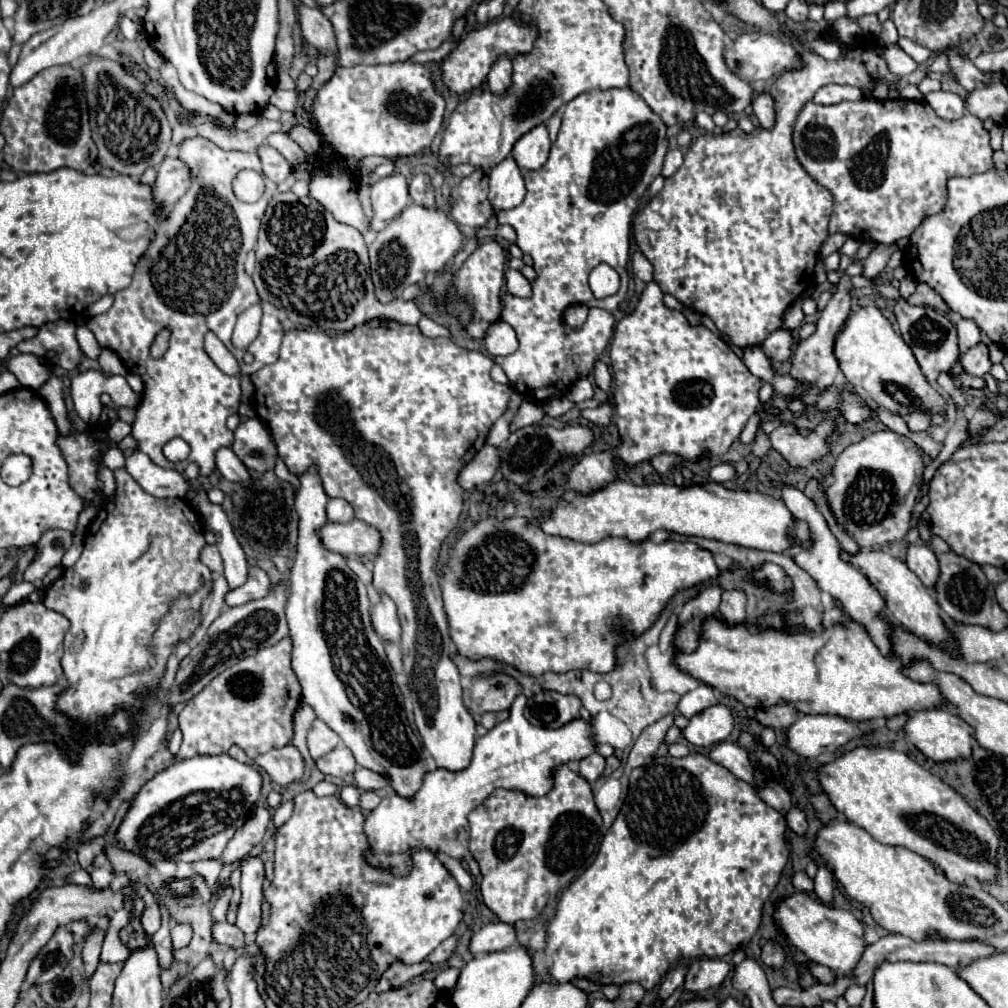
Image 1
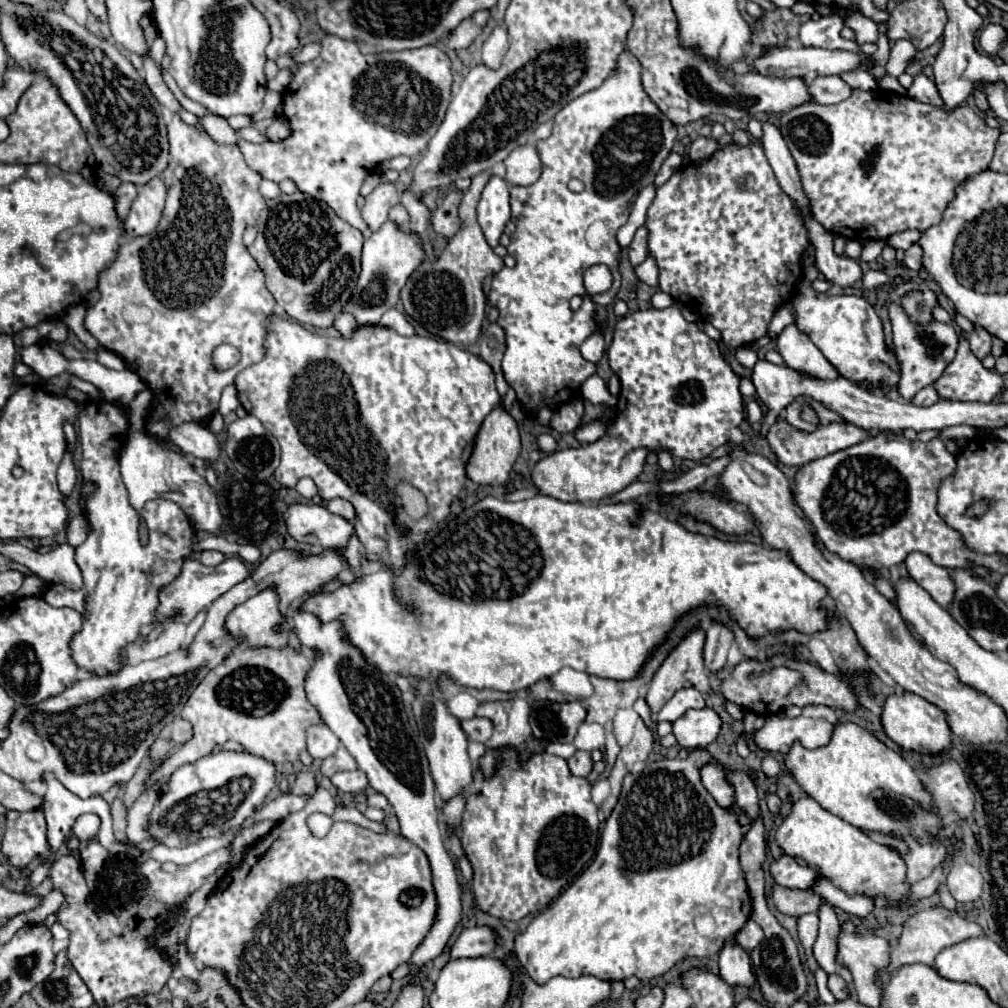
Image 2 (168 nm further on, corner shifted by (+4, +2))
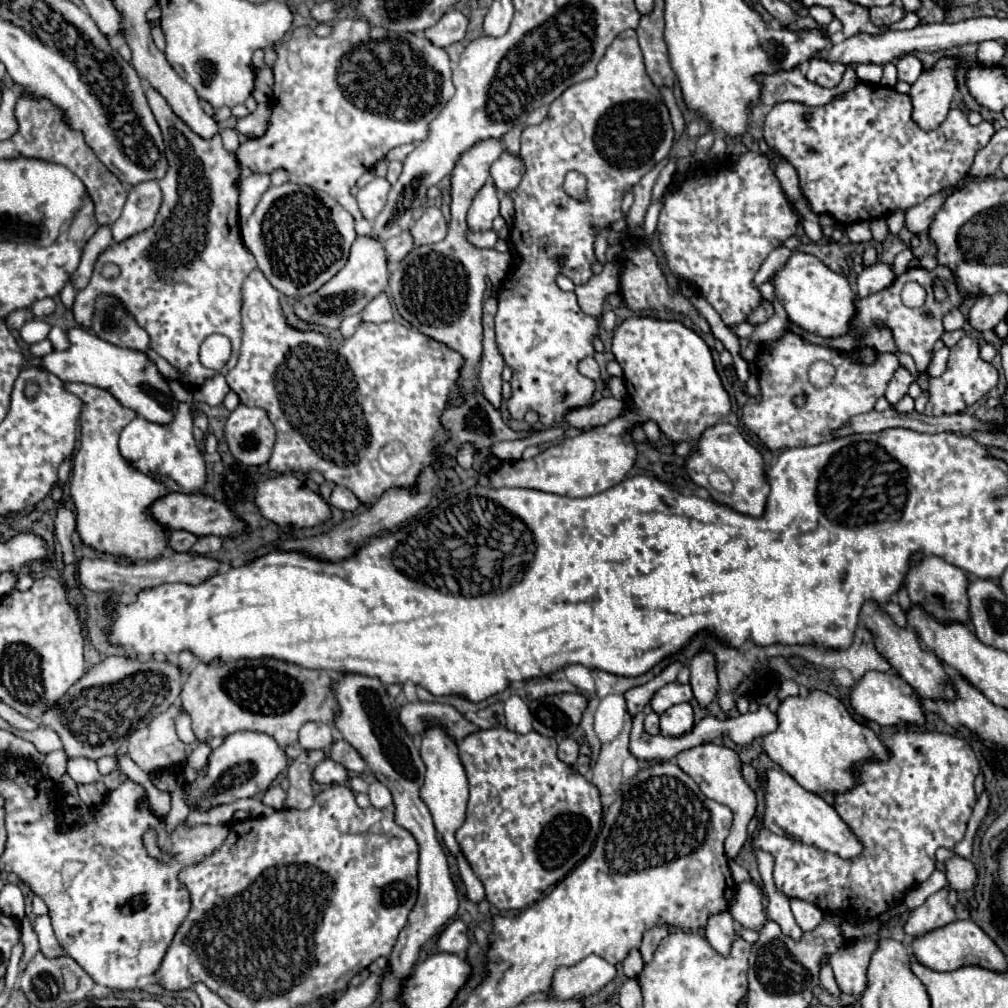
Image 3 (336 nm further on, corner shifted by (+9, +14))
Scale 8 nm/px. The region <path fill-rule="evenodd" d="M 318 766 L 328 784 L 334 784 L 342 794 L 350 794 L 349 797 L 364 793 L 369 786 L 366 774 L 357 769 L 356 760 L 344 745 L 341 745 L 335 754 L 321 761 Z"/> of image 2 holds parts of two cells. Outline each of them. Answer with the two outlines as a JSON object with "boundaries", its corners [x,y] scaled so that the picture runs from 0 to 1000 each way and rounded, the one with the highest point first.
{"boundaries":[[[[338,739],[338,742],[335,742],[332,748],[322,752],[315,760],[317,760],[317,766],[322,770],[321,773],[325,774],[335,766],[353,764],[354,756],[341,739]]],[[[359,764],[335,766],[324,774],[325,778],[329,777],[339,788],[347,788],[346,791],[361,787],[366,780],[365,772]]]]}

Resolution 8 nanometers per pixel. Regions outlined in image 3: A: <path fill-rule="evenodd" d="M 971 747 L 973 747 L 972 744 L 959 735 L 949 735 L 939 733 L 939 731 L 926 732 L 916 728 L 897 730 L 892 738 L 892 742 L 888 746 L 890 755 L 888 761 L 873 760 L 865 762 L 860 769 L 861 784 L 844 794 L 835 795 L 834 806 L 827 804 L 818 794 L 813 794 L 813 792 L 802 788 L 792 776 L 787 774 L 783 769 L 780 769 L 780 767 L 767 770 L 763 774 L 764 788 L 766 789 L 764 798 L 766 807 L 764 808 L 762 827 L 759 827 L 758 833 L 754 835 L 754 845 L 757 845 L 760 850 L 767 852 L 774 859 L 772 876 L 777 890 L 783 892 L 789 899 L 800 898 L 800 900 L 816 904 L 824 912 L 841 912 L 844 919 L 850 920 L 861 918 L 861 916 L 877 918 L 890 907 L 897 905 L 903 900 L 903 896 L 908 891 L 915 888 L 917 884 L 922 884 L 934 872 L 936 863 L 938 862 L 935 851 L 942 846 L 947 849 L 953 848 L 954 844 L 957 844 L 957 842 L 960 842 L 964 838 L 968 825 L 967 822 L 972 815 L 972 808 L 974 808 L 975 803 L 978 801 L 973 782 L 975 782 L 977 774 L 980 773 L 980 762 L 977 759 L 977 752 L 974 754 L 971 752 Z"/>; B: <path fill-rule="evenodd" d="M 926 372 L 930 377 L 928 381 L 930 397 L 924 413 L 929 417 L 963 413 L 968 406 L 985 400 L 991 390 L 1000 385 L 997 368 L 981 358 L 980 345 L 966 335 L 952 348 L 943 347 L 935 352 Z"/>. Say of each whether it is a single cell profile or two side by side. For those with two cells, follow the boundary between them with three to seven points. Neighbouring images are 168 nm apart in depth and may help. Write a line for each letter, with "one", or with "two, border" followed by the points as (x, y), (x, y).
A: two, border (834, 806), (864, 848), (854, 859), (844, 859), (762, 827)
B: two, border (950, 349), (943, 371), (938, 376), (930, 377)

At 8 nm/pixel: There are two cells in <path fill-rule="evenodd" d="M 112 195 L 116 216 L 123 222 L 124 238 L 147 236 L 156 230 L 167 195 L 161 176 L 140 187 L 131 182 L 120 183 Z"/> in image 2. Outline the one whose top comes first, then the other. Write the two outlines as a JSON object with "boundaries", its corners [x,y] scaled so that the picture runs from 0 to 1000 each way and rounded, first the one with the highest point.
{"boundaries":[[[[160,175],[136,186],[135,197],[128,214],[122,219],[123,236],[146,234],[155,228],[164,208],[165,193],[166,187]]],[[[130,181],[119,182],[116,188],[111,192],[114,200],[115,214],[119,220],[128,214],[132,198],[136,194],[136,185]]]]}

